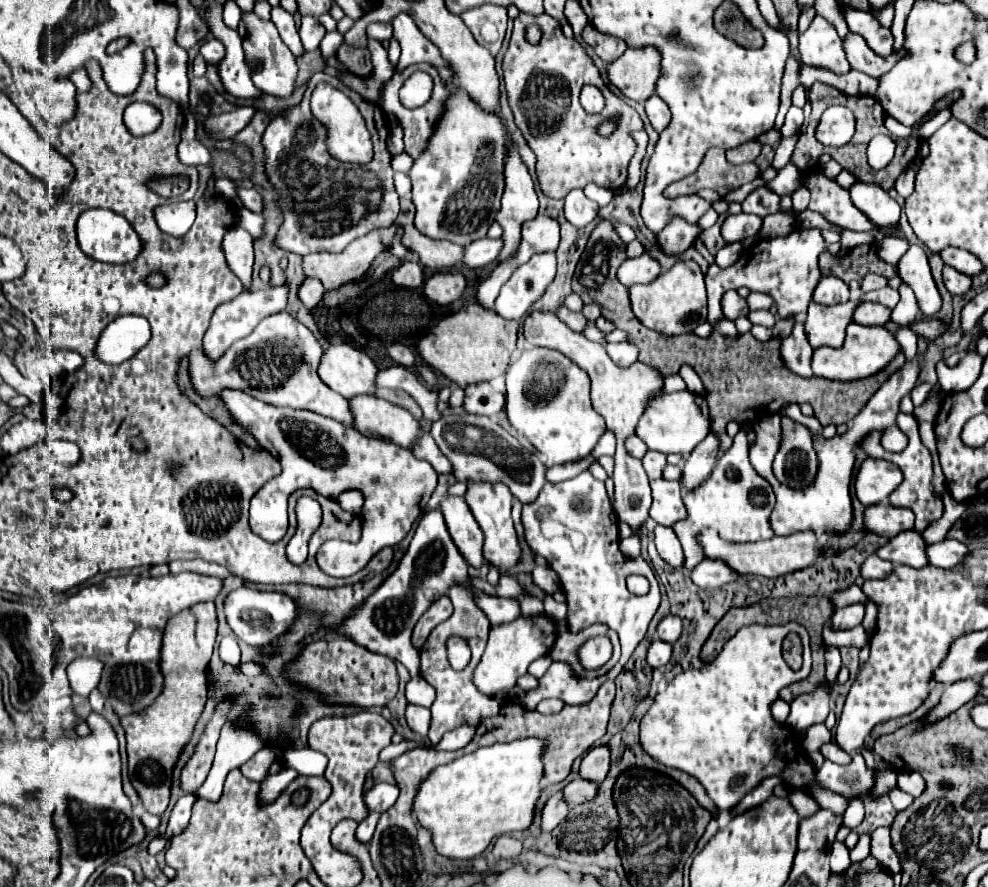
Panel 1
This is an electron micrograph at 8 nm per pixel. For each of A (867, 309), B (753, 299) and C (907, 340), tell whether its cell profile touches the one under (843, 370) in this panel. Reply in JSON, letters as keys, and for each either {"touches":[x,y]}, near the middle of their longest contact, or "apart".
{"A":{"touches":[867,325]},"B":"apart","C":{"touches":[897,341]}}

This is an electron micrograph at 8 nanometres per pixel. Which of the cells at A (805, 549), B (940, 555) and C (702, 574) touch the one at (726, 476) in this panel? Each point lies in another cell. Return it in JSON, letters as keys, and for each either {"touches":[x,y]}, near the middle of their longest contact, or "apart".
{"A":{"touches":[725,539]},"B":"apart","C":{"touches":[696,565]}}

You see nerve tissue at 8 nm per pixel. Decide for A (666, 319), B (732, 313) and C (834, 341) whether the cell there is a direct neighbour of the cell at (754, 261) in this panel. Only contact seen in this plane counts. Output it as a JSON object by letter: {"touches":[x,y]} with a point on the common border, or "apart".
{"A":{"touches":[706,297]},"B":{"touches":[721,299]},"C":{"touches":[807,308]}}

